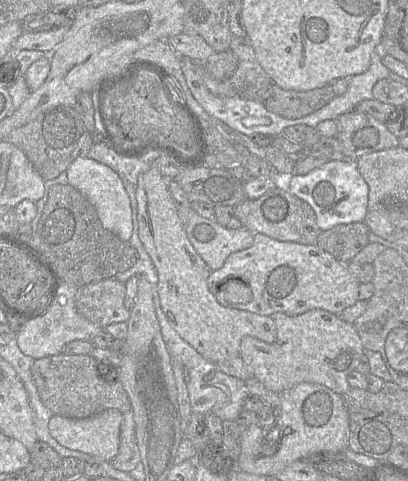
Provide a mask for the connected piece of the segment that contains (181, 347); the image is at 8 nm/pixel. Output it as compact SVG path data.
M133 229L129 243L138 253L137 262L128 270L118 273L114 279L125 283L132 276L145 276L151 283L153 303L163 341L167 350L173 359L178 359L184 366L185 382L188 389L189 399L191 403L192 413L206 414L212 413L220 420L236 420L243 410L243 401L250 395L245 381L236 377L225 374L220 371L214 363L205 359L193 346L186 342L170 325L166 315L164 314L158 293L158 274L156 268L145 250L139 236L138 229Z

